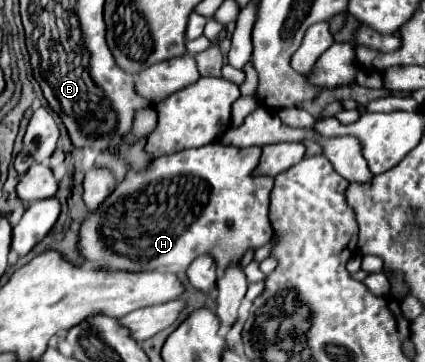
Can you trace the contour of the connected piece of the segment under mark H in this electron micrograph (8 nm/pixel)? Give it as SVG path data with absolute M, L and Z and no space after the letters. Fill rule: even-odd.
M210 143L198 149L186 149L186 151L178 151L172 155L164 155L154 159L144 171L128 171L126 179L122 183L118 183L118 187L112 191L112 195L108 195L108 199L104 199L104 203L96 209L90 211L86 215L86 219L80 225L80 233L78 233L78 251L86 261L102 261L106 265L106 269L112 271L130 271L130 273L138 273L138 271L156 271L162 267L172 267L178 265L180 269L186 269L190 265L190 261L198 255L210 253L216 259L218 271L222 273L234 259L242 259L246 249L258 249L264 243L270 241L270 221L268 221L268 205L270 205L270 191L274 185L272 177L252 177L250 173L254 171L254 167L258 165L260 159L260 147L246 147L246 149L238 149L238 147L224 147L220 143Z

